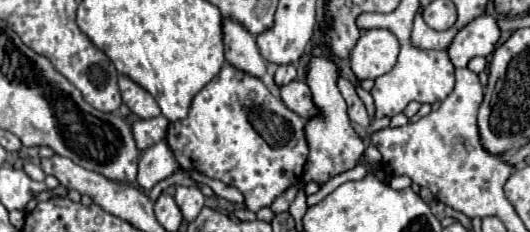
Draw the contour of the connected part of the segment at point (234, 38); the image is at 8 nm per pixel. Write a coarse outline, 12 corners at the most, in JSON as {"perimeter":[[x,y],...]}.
{"perimeter":[[223,20],[229,64],[257,78],[267,66],[253,34]]}

